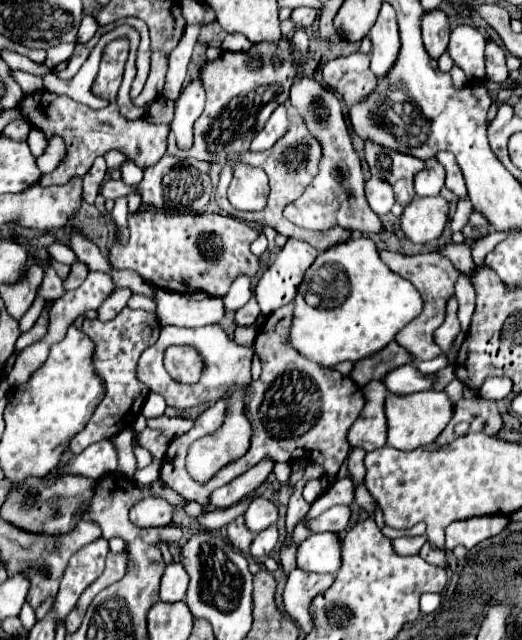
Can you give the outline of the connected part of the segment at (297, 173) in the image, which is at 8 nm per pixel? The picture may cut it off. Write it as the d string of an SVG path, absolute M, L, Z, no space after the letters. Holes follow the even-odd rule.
M288 116L288 130L286 134L268 150L268 152L242 152L242 154L232 154L226 162L226 166L222 168L222 174L220 174L220 182L218 182L218 188L216 188L216 204L230 216L234 218L242 218L246 222L254 222L254 224L266 224L270 228L274 228L278 234L282 236L288 236L288 238L298 238L298 240L306 240L310 242L316 250L328 250L340 242L348 242L352 232L350 230L344 230L344 228L332 228L328 232L312 232L312 230L304 230L304 228L298 228L294 226L292 222L288 222L284 216L282 216L282 210L294 202L296 198L302 196L302 192L308 188L308 184L316 178L318 174L318 164L320 164L320 142L316 142L316 136L312 136L312 132L304 126L304 120L300 116ZM232 164L248 164L248 166L256 166L256 168L262 168L268 178L270 178L270 196L268 196L268 204L264 210L260 212L240 212L236 210L228 198L226 198L226 190L230 186L230 180L232 180Z

